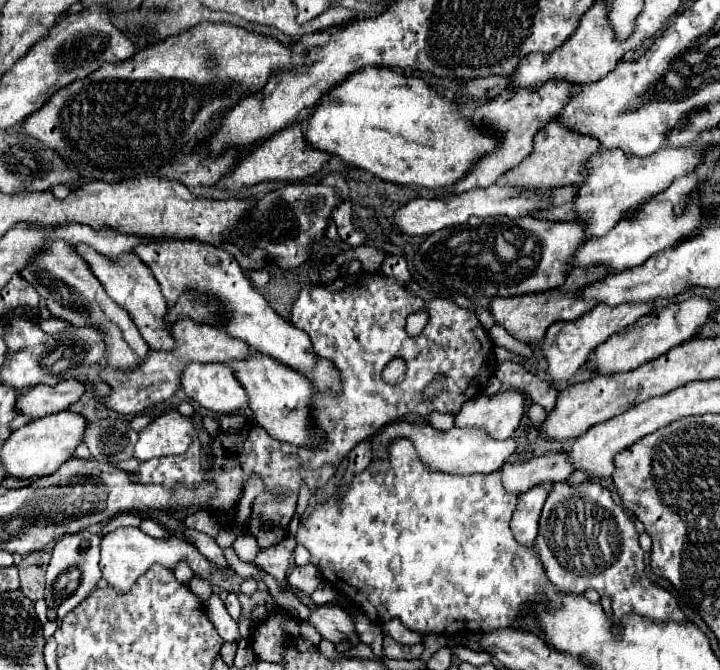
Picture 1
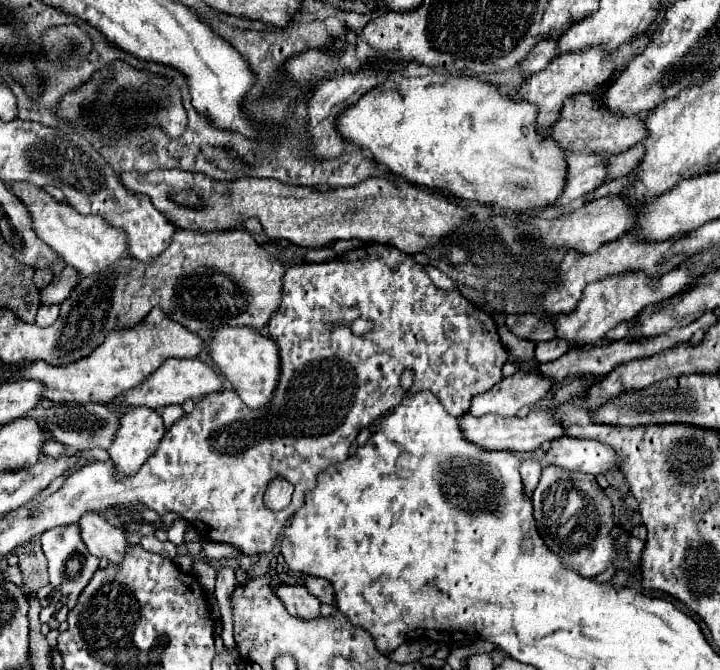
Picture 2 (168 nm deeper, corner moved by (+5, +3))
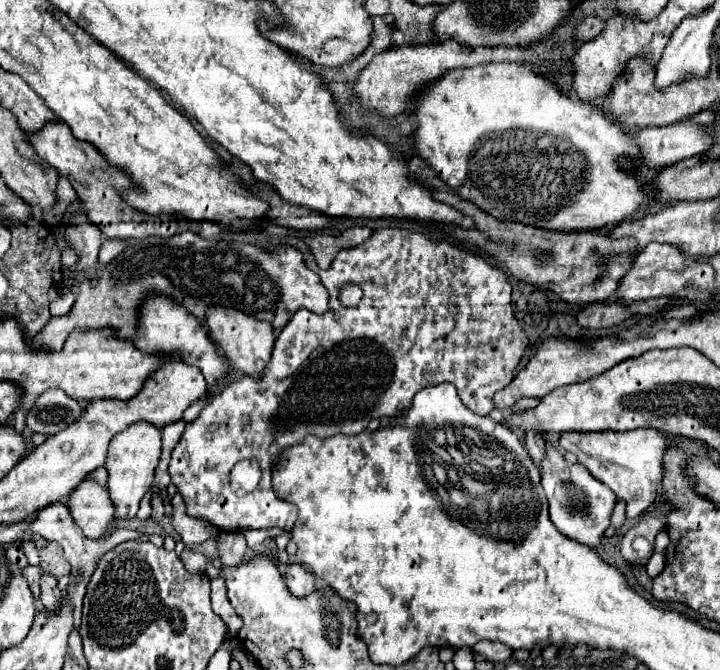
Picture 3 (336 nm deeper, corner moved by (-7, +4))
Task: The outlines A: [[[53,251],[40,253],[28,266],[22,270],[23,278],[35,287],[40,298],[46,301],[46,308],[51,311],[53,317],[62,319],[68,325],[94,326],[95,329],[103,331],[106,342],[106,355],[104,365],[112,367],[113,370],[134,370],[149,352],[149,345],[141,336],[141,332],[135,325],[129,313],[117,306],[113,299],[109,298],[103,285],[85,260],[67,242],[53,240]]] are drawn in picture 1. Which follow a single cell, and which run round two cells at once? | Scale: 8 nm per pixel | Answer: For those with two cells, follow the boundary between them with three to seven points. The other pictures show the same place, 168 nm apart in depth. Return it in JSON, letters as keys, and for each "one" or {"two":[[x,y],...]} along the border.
{"A":"one"}

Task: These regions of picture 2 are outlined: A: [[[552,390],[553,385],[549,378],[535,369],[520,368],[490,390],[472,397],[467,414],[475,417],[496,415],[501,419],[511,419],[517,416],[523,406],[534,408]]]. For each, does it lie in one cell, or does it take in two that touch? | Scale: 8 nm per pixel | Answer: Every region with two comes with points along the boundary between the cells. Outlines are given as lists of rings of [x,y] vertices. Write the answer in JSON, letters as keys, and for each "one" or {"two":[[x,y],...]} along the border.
{"A":"one"}

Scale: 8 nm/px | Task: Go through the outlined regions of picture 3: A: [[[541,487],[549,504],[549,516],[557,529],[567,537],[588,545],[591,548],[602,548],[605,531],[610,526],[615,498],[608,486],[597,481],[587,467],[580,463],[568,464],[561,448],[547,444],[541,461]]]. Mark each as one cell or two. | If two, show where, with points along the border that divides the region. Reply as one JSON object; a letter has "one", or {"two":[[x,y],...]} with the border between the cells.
{"A":"one"}

